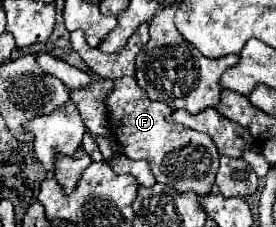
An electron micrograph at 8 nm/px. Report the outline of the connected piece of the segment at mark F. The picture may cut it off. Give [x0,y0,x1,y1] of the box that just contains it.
[103,76,219,196]

